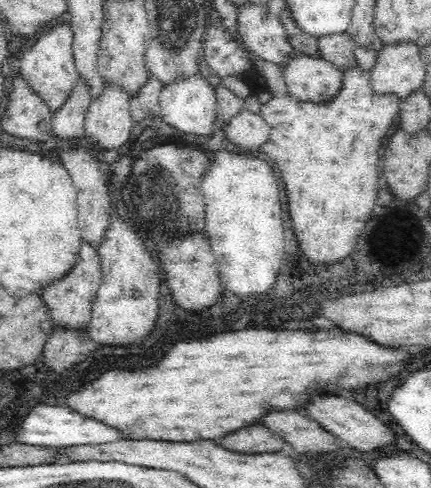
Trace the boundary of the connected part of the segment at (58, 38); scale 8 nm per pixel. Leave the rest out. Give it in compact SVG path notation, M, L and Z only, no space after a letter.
M67 23L55 25L53 29L45 31L45 35L41 35L37 39L37 43L33 47L29 47L29 51L23 55L21 59L20 76L31 85L37 95L46 101L52 113L56 112L67 97L71 93L71 89L78 81L79 73L76 70L74 54L73 54L74 30Z

